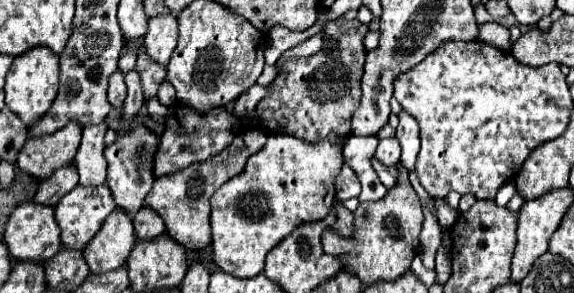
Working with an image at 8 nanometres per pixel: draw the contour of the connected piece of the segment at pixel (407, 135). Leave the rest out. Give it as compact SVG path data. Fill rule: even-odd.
M401 110L401 114L399 114L399 126L397 126L395 138L401 144L401 160L399 162L409 170L411 184L413 184L413 188L417 188L419 180L415 176L415 158L419 152L419 126L417 126L417 120L405 110Z

